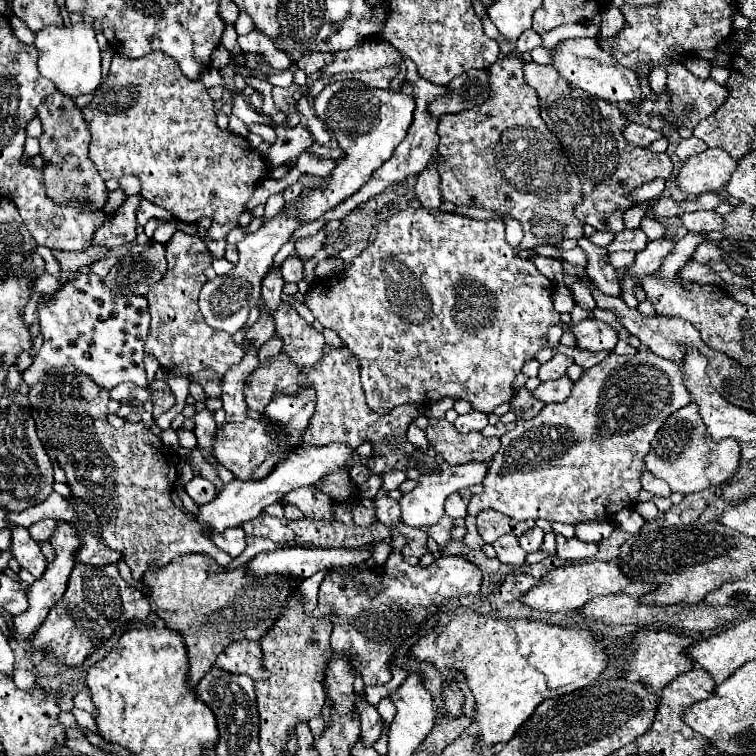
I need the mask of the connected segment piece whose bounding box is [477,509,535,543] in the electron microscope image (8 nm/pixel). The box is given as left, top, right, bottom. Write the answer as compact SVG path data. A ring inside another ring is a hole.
M483 509L477 515L477 531L485 543L493 543L497 537L507 535L507 533L521 537L533 525L535 525L535 521L515 521L493 509Z

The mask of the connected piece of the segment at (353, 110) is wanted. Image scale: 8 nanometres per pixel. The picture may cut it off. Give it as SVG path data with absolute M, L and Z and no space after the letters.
M345 79L327 85L315 97L313 109L325 123L327 131L335 135L337 143L345 151L345 159L331 171L325 185L311 189L305 187L301 191L301 201L295 205L295 213L305 223L317 221L345 197L357 193L371 179L371 173L393 155L413 121L415 99L409 93L403 93L403 89L373 89L361 81Z

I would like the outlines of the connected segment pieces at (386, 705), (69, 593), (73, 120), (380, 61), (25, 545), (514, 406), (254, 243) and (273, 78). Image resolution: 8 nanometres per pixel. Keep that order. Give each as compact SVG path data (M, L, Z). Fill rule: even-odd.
M381 699L381 703L377 705L377 711L383 715L383 721L387 725L391 725L393 717L395 717L395 705L389 701L389 699Z
M77 563L75 571L71 571L71 577L67 581L67 591L63 593L63 599L41 623L39 631L33 635L31 645L35 649L43 649L45 645L49 645L49 651L57 663L65 661L65 665L75 667L81 665L91 653L95 653L97 647L105 639L109 639L117 627L131 621L143 621L149 613L149 597L123 581L117 565L93 567Z
M53 93L37 107L37 117L43 123L43 133L39 137L39 143L41 143L41 157L47 161L47 167L43 169L47 195L51 195L55 203L75 203L75 207L91 205L95 209L103 209L107 201L107 187L87 155L91 135L73 99Z
M367 39L355 45L353 49L335 51L333 61L321 67L319 71L329 77L335 73L343 73L343 71L373 71L373 69L391 65L391 63L393 65L403 63L399 51L383 39Z
M13 527L13 541L11 541L11 549L9 549L15 559L19 561L19 565L23 569L27 569L35 579L41 579L47 563L45 557L39 549L39 545L31 539L29 531L23 527Z
M519 389L511 399L511 411L517 419L533 419L543 409L543 403L533 399L533 393L527 389Z
M277 215L275 219L265 223L259 231L247 235L241 243L237 243L239 263L235 265L235 269L231 269L227 275L207 281L199 293L199 309L201 309L207 325L211 325L213 329L225 331L229 335L237 333L245 325L249 311L253 307L257 307L257 303L259 303L261 281L267 275L275 253L289 241L291 233L299 225L303 225L303 223L295 223L295 219L291 219L291 223L283 223L283 215Z
M279 71L279 73L269 75L267 81L269 81L273 86L289 87L291 86L291 83L293 83L293 75L291 75L289 71L283 71L283 73Z

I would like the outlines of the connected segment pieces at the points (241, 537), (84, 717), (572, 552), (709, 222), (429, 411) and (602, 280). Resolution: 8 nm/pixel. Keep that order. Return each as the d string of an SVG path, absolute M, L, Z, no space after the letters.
M231 527L227 531L213 531L213 539L215 545L219 549L223 549L225 553L229 553L231 557L237 557L243 553L243 549L247 547L247 539L245 539L245 531L241 527Z
M73 709L73 715L77 717L77 723L79 723L81 727L85 727L85 729L89 729L91 733L97 733L97 735L99 735L99 731L97 731L97 723L95 723L95 719L93 719L87 711Z
M555 535L557 539L557 557L559 559L571 559L571 561L583 561L583 559L591 559L597 553L597 543L585 543L579 541L577 537L563 537L563 535Z
M695 211L695 213L685 213L681 217L683 225L691 233L703 233L709 235L713 231L719 231L723 227L723 219L715 211Z
M444 398L436 403L428 403L424 406L424 413L427 417L433 419L443 419L446 411L453 408L455 400L453 398Z
M587 237L579 239L577 243L589 257L589 265L587 265L587 275L591 275L591 279L595 279L595 285L599 287L599 291L605 291L605 295L617 295L617 269L609 263L607 259L607 251L603 247L593 245Z

